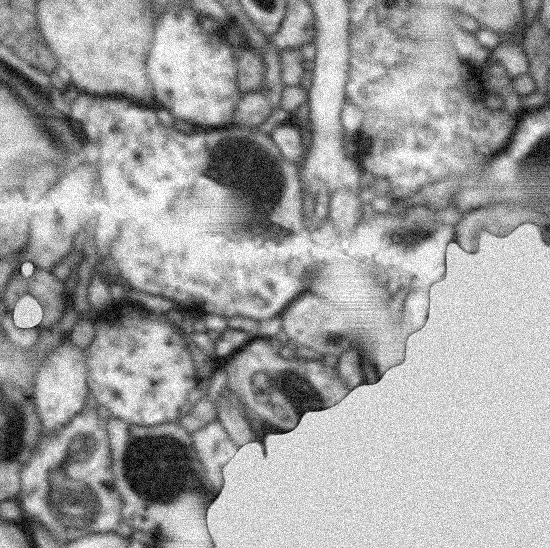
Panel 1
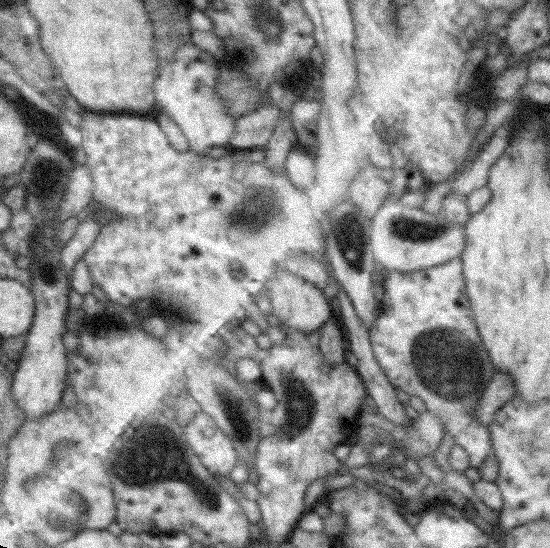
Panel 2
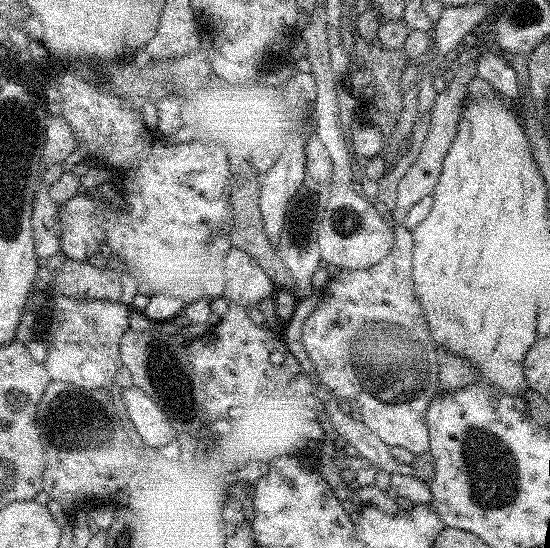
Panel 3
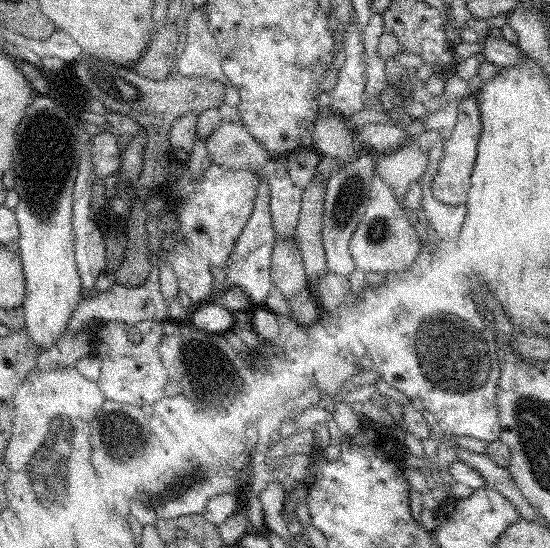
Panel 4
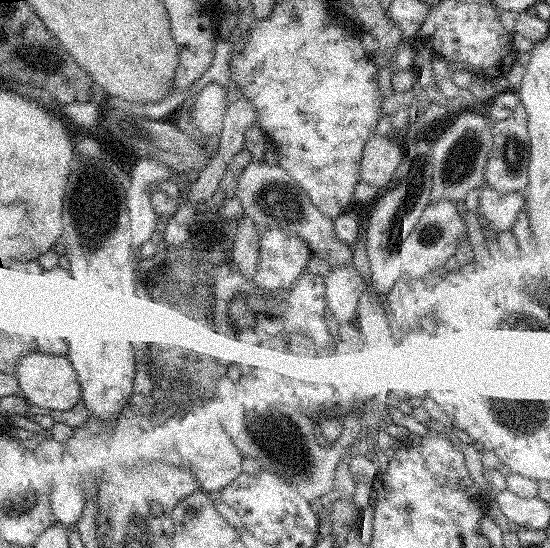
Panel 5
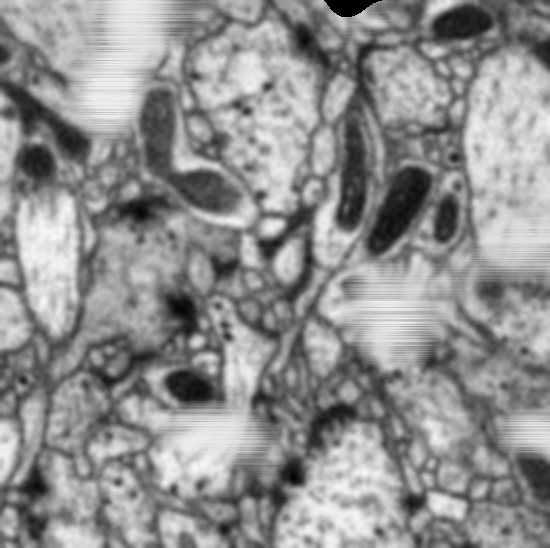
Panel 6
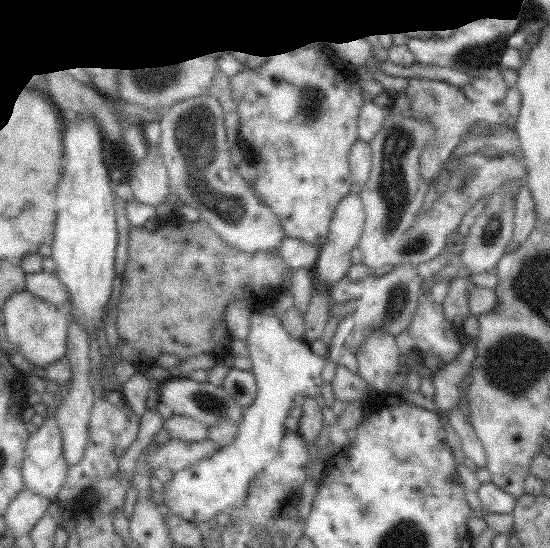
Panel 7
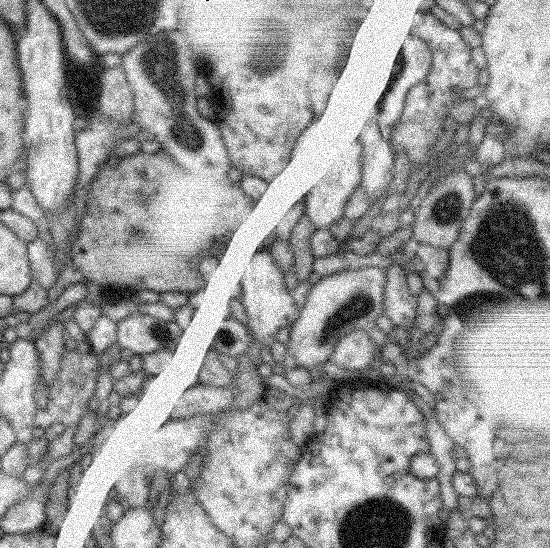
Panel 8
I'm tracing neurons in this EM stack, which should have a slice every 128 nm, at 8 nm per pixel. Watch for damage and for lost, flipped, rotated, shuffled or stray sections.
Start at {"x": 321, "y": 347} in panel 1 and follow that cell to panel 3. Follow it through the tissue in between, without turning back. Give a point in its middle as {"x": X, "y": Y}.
{"x": 245, "y": 283}

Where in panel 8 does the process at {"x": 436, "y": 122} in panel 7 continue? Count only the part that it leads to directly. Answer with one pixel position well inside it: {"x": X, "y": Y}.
{"x": 420, "y": 124}

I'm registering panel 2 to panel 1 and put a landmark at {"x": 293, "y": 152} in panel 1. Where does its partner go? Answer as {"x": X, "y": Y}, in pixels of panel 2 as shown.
{"x": 305, "y": 170}

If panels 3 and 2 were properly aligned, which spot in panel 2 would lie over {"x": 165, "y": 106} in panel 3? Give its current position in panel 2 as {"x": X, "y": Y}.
{"x": 194, "y": 138}

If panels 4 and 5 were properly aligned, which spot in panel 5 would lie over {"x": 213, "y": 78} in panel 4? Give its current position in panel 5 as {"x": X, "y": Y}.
{"x": 257, "y": 129}

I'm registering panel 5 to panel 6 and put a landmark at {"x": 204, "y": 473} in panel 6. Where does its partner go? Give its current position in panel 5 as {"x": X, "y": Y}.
{"x": 276, "y": 507}

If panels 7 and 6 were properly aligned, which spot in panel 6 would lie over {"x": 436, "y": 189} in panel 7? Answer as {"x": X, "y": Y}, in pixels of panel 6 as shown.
{"x": 382, "y": 194}

